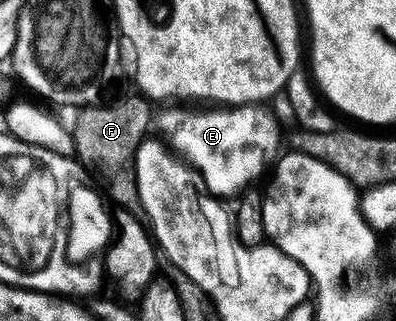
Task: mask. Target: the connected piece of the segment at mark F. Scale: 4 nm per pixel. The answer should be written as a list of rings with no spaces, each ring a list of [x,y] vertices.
[[[135,96],[131,106],[84,106],[76,116],[75,154],[78,161],[92,175],[103,181],[102,189],[106,197],[111,198],[120,210],[132,212],[142,211],[141,196],[137,192],[137,176],[135,175],[135,153],[137,148],[148,137],[147,129],[153,126],[153,110],[148,99]]]

